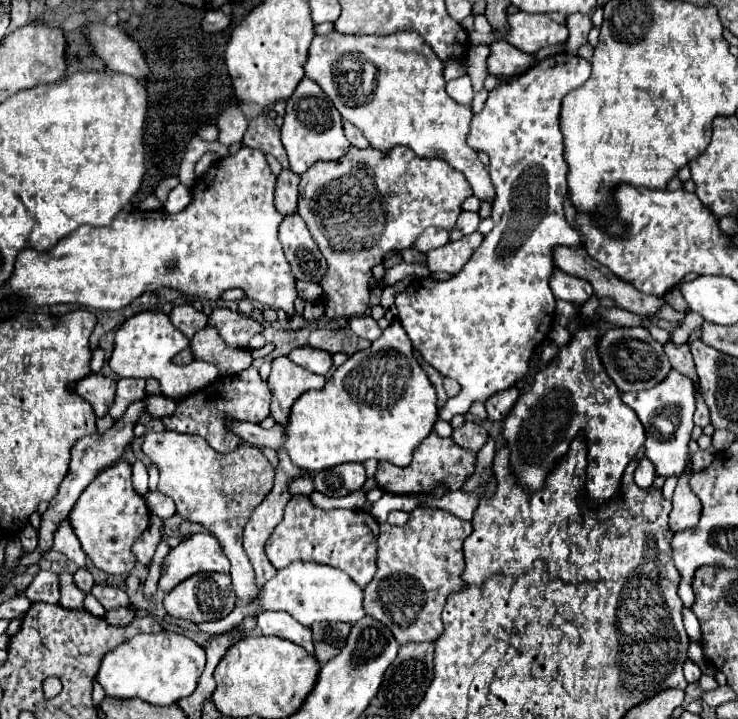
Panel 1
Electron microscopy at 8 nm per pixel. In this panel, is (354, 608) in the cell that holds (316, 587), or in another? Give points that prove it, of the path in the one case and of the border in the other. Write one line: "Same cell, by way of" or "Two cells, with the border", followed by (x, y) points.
Same cell, by way of (337, 593)

